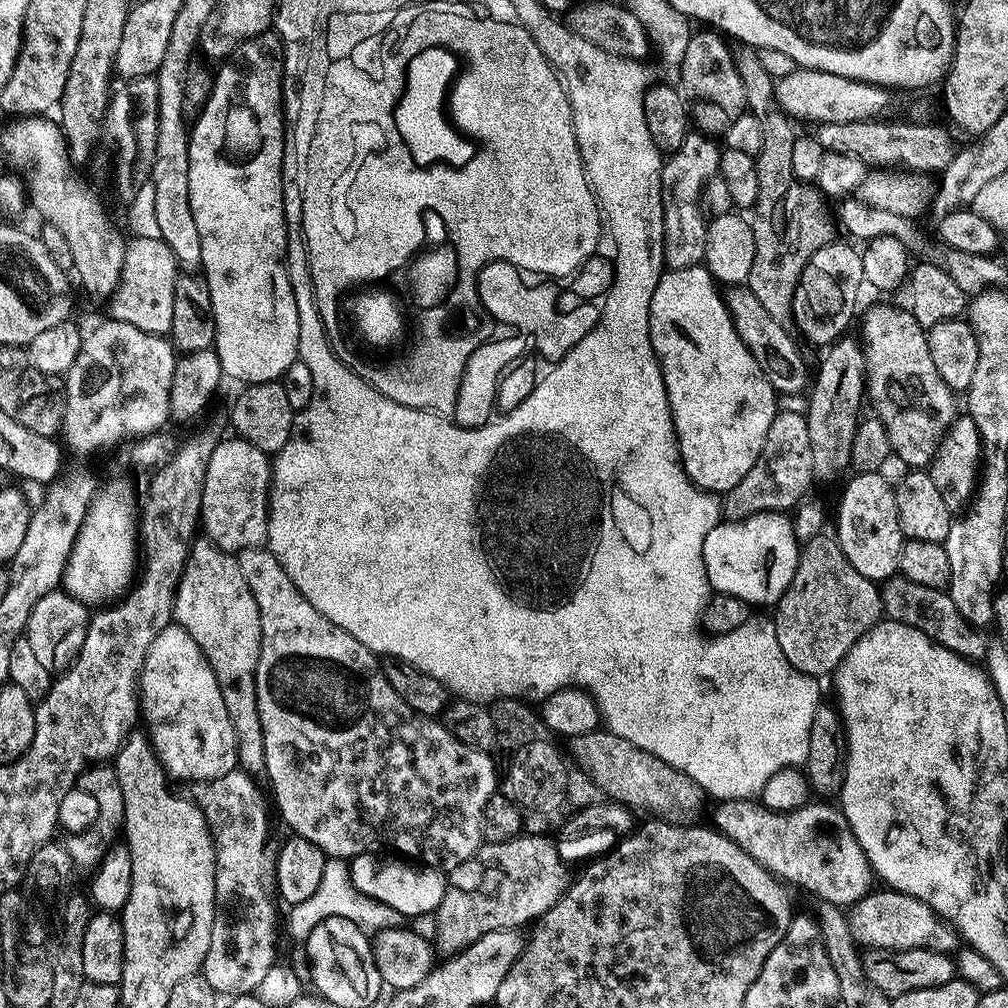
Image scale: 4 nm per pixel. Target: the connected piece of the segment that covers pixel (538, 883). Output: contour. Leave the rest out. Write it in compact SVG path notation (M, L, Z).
M539 833L530 836L514 836L500 843L483 843L475 855L459 861L446 878L444 894L439 906L432 914L436 932L435 949L444 956L453 956L464 951L482 934L492 933L496 929L520 928L524 923L535 921L549 911L560 900L569 886L569 867L557 856L557 845Z

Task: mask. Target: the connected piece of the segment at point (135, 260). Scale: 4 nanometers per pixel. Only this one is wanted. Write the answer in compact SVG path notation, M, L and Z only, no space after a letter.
M135 237L125 250L120 279L110 297L111 319L120 320L123 324L132 324L143 332L171 333L178 279L176 267L176 255L166 240Z

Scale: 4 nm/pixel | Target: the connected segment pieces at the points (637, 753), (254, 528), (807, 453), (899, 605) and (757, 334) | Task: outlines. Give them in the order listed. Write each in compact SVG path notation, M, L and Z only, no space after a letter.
M607 730L587 732L571 737L567 741L572 751L572 760L580 767L580 772L596 788L601 788L609 801L624 805L629 810L645 808L653 817L673 824L695 825L704 812L706 793L694 778L678 771L674 766L654 758L646 750L626 742L626 738L615 736Z
M220 439L218 446L214 446L214 454L210 454L206 482L202 486L200 524L203 535L216 547L239 554L247 548L261 547L268 538L270 456L261 445L231 439Z
M777 411L770 430L766 430L766 442L754 466L723 497L722 516L725 521L738 520L751 516L753 512L788 510L788 507L799 505L805 499L808 487L814 483L814 454L810 450L810 430L808 418L803 411Z
M899 574L888 577L881 583L880 589L884 612L889 619L915 626L922 630L922 634L960 656L980 658L976 656L985 655L984 640L976 633L979 631L964 619L964 615L958 610L958 606L954 606L951 595L945 589L921 586L919 582L911 582L906 576Z
M732 286L727 291L729 291L728 296L726 292L727 312L742 342L750 350L754 362L758 362L760 369L769 377L780 376L778 388L781 393L802 391L804 383L807 380L809 383L810 374L808 378L800 352L796 349L791 334L787 332L789 329L778 323L770 314L770 310L766 310L766 306L762 306L762 302L758 302L758 298L754 298L754 294L746 286Z

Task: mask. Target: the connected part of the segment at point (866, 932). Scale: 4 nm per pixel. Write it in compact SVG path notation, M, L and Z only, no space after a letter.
M873 890L858 903L851 905L847 918L848 932L852 935L853 944L864 950L905 952L915 948L930 948L934 952L945 954L951 953L957 947L957 933L938 919L932 909L927 908L921 900L904 892L883 891Z

